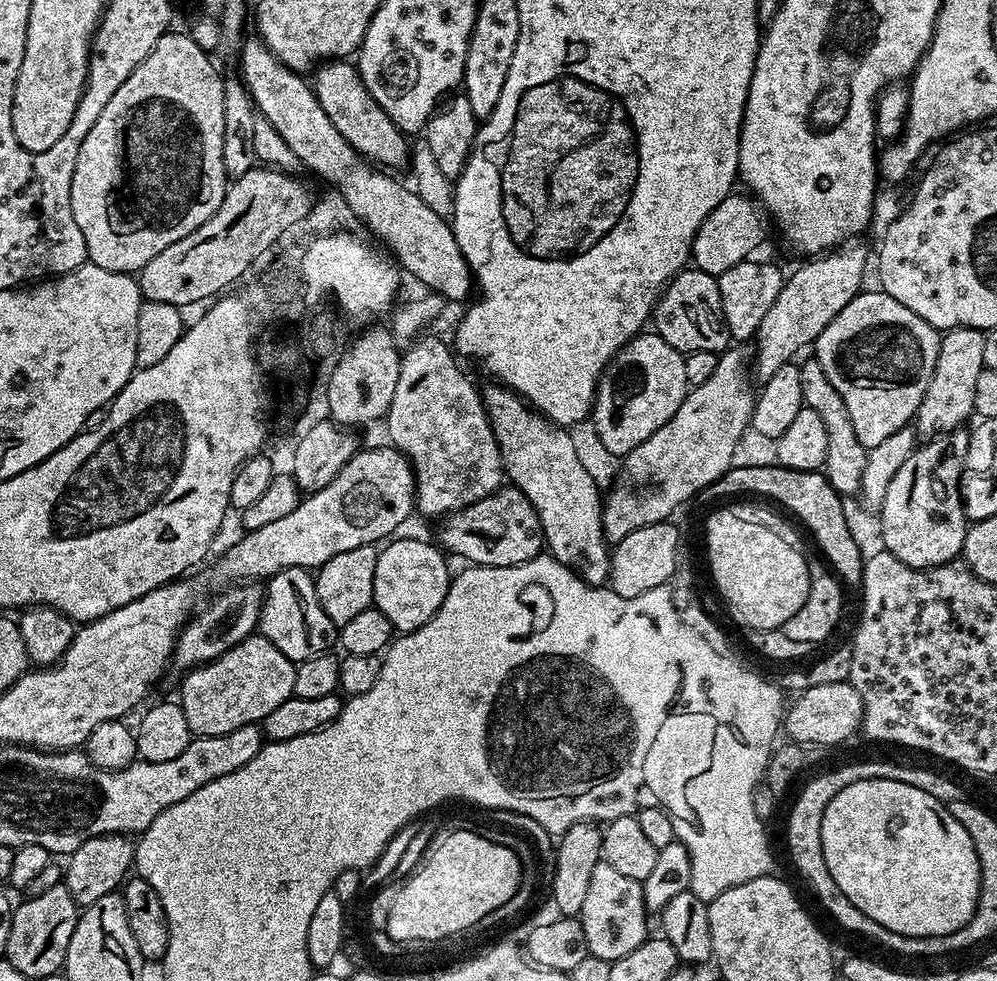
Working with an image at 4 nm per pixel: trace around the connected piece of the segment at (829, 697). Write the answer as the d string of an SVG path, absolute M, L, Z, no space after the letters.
M847 680L826 682L808 688L787 705L782 721L783 731L788 731L787 739L797 744L840 744L861 731L864 722L864 707L858 690Z

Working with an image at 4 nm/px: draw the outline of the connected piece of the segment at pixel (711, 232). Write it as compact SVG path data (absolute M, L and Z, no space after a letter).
M730 194L722 203L714 206L714 210L710 210L710 214L706 214L702 226L698 226L698 230L694 234L691 263L698 271L704 271L706 274L717 278L726 270L730 270L730 266L738 266L742 261L749 259L753 255L752 251L764 240L764 220L766 224L766 216L761 205L751 195L736 195Z

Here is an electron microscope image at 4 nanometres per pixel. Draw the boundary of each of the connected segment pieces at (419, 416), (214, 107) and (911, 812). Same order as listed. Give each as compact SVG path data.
M426 335L413 339L403 349L398 384L394 386L394 402L390 402L386 425L388 436L392 439L389 440L391 447L400 451L412 464L416 479L415 511L424 516L443 518L449 512L457 512L459 508L478 502L478 498L494 494L505 483L506 477L500 447L488 422L481 393L460 369L461 361L454 355L453 349L449 345L448 349L438 337Z
M175 30L165 32L162 38L158 38L158 42L152 47L146 59L136 67L134 74L130 74L130 78L126 78L126 82L122 82L122 86L118 86L114 98L110 98L110 102L106 102L106 107L102 110L102 115L98 117L98 122L94 122L90 134L86 134L86 138L82 138L78 158L74 162L74 178L70 186L70 206L74 214L74 222L78 222L78 230L82 230L82 238L86 238L88 260L97 264L102 270L129 274L139 273L140 268L146 266L146 262L150 262L150 258L154 258L154 254L162 254L162 250L166 250L166 246L174 246L174 242L178 242L178 238L186 238L186 234L190 234L198 226L202 226L202 222L206 222L206 218L210 218L210 214L214 214L214 210L218 210L218 206L222 206L224 191L228 189L230 183L230 177L222 166L224 80L216 73L212 59L213 57L209 53L198 46L198 42L192 40L191 35L184 33L183 36L182 33L175 32Z
M903 778L854 782L846 786L846 790L838 790L830 806L826 806L826 814L822 814L820 823L820 837L822 838L822 854L826 854L826 866L830 866L830 874L834 882L838 882L838 890L842 890L842 894L846 894L846 898L850 898L850 902L854 902L854 906L858 906L858 910L866 914L866 918L874 918L878 926L894 934L902 934L910 938L930 938L954 934L972 921L972 915L980 897L980 859L974 850L974 842L970 842L970 834L966 834L966 830L962 827L962 822L958 822L954 814L950 814L945 801L926 794L926 790L918 790L918 786L906 786Z

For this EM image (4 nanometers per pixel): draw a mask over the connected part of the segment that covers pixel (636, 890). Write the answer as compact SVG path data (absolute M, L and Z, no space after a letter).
M600 863L590 874L590 887L586 890L586 902L582 902L579 920L586 930L586 946L589 957L611 962L626 958L630 950L638 950L644 940L649 939L648 919L650 913L644 904L643 883L614 870L614 866Z

